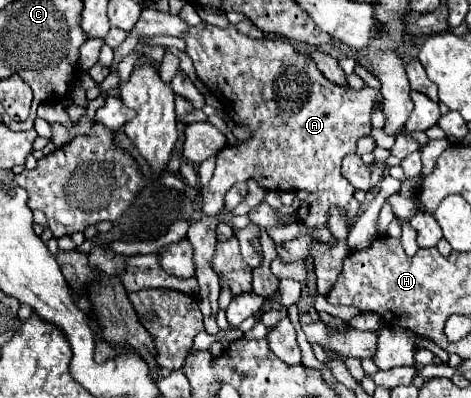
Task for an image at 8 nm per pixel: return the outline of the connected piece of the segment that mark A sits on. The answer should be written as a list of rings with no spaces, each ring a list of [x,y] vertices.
[[[201,23],[197,27],[191,27],[187,37],[183,39],[187,43],[187,55],[193,59],[193,65],[197,69],[197,77],[221,101],[221,105],[227,107],[229,119],[233,119],[235,123],[243,123],[253,131],[253,137],[249,141],[241,143],[237,149],[223,149],[217,155],[217,165],[211,181],[199,189],[201,211],[205,215],[219,213],[223,209],[223,197],[231,185],[255,179],[261,187],[271,191],[307,191],[309,197],[297,209],[297,217],[309,227],[327,225],[327,215],[331,207],[345,211],[345,215],[353,221],[361,205],[353,197],[355,188],[347,183],[347,179],[341,177],[341,159],[347,153],[355,151],[355,143],[359,137],[371,133],[371,113],[375,107],[381,107],[381,93],[371,87],[339,87],[337,83],[331,83],[315,67],[315,63],[309,57],[301,55],[291,43],[269,37],[263,41],[255,41],[247,35],[241,35],[235,25],[219,29],[215,25]]]

